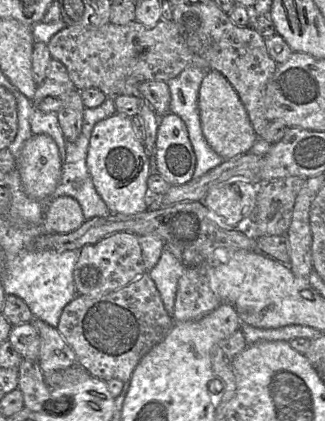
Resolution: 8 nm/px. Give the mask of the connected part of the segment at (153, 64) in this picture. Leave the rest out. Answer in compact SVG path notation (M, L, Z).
M160 20L152 29L137 21L127 25L108 22L96 28L67 27L54 35L47 46L51 57L66 67L77 90L96 88L107 98L123 95L125 85L147 80L167 82L187 67L209 71L207 61L189 49L173 20Z

